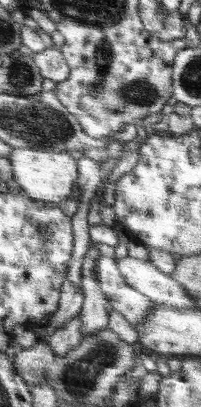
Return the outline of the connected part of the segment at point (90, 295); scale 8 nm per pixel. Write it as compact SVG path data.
M96 243L90 244L84 260L82 260L82 290L84 294L82 310L79 312L82 318L82 338L100 332L108 326L108 314L113 308L98 280L96 280L96 266L94 261L100 257Z

